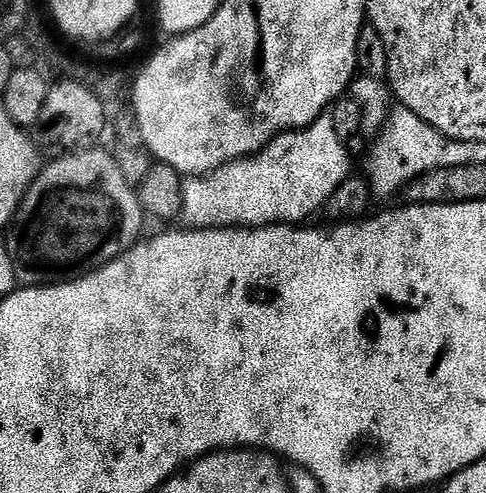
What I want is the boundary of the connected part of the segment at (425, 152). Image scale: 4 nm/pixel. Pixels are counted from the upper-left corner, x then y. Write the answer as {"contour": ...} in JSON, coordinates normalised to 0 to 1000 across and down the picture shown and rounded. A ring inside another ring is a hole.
{"contour":[[[821,213],[809,219],[807,243],[800,245],[798,260],[765,314],[761,377],[776,406],[798,404],[805,396],[819,394],[837,371],[864,361],[870,365],[891,351],[928,341],[934,331],[928,306],[932,300],[907,276],[887,258],[879,258],[852,229],[844,229],[844,221]]]}

